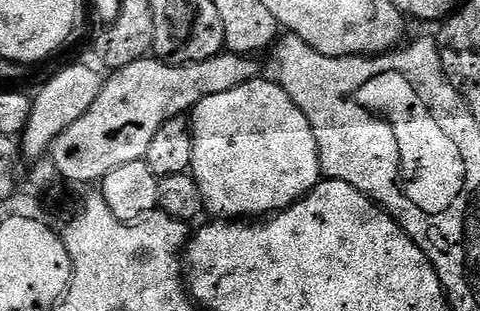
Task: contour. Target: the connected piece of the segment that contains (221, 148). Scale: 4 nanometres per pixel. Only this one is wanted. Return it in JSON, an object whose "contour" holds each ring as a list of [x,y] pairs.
{"contour":[[[256,79],[245,83],[241,87],[233,87],[233,91],[221,91],[221,95],[209,95],[209,99],[201,99],[189,114],[191,123],[191,138],[193,139],[193,159],[189,170],[194,177],[197,187],[201,187],[201,195],[206,212],[215,219],[263,219],[268,215],[274,215],[282,209],[287,209],[295,201],[302,199],[321,180],[321,170],[319,167],[319,152],[317,151],[317,139],[313,139],[313,127],[309,127],[309,119],[289,99],[289,95],[274,80],[263,81]]]}

